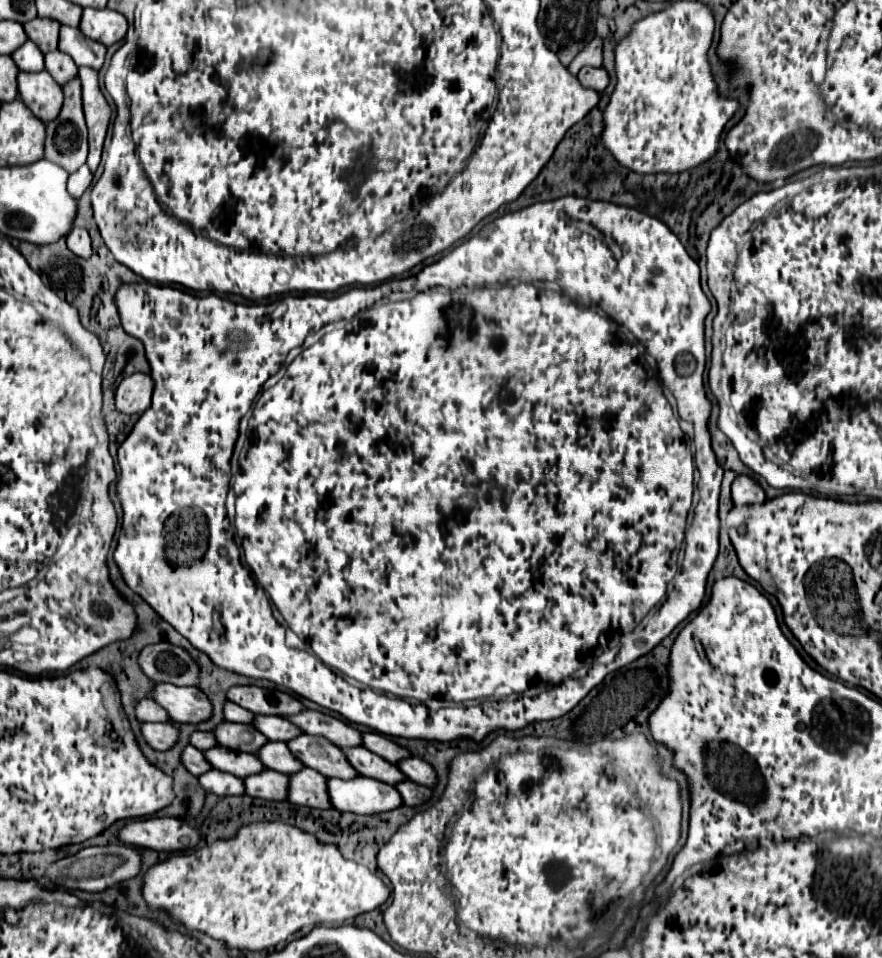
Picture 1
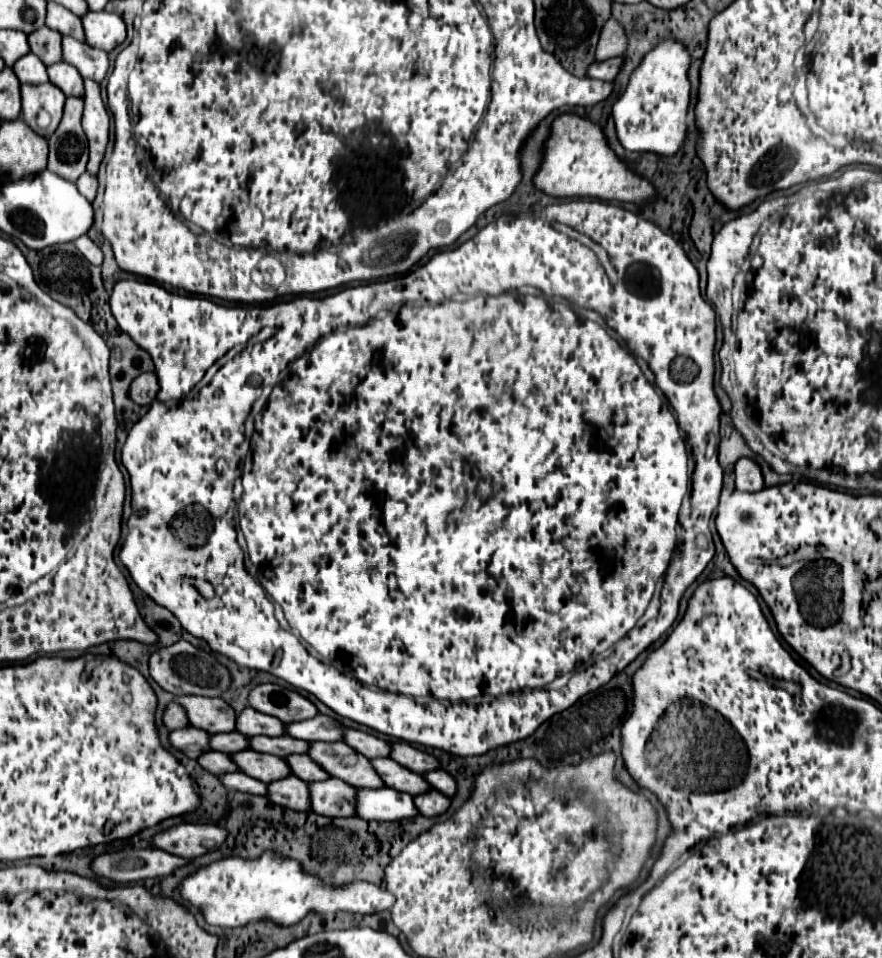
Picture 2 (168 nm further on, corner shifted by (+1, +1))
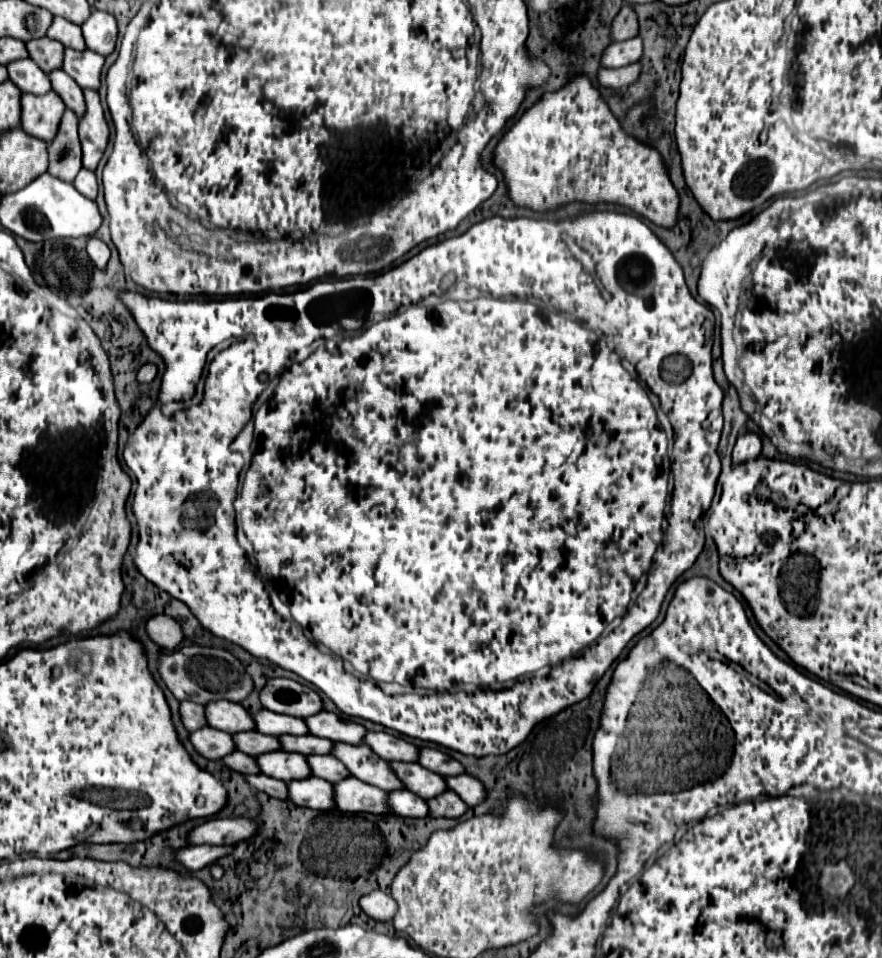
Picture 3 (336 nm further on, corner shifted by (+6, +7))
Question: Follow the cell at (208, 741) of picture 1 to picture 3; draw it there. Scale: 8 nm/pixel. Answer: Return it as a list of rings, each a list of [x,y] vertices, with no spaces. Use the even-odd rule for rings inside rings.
[[[256,730],[234,734],[234,742],[236,742],[236,750],[242,750],[250,756],[258,756],[258,754],[264,754],[264,752],[278,750],[278,740],[274,736],[260,734]]]

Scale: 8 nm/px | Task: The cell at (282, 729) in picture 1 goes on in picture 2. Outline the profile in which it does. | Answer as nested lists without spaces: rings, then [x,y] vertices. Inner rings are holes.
[[[317,714],[311,720],[301,720],[287,724],[287,734],[299,740],[307,742],[339,742],[343,740],[343,730],[345,726],[339,724],[337,720]]]

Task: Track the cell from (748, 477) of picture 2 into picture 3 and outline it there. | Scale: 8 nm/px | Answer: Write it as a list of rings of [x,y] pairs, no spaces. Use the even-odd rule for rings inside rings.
[[[742,434],[736,440],[734,452],[732,452],[732,462],[734,464],[744,464],[748,460],[756,460],[760,456],[760,438],[756,434]]]

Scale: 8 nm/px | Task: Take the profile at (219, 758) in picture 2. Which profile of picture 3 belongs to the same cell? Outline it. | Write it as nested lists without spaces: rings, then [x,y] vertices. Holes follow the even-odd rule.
[[[238,750],[226,754],[222,758],[222,764],[234,772],[240,772],[240,774],[258,774],[260,772],[258,766],[254,764],[254,756],[248,756],[248,754],[238,752]]]

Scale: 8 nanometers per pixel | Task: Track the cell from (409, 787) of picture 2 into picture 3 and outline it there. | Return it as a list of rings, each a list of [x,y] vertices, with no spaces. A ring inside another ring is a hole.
[[[388,762],[388,764],[394,770],[394,774],[402,780],[406,790],[414,792],[424,800],[434,798],[438,796],[438,792],[446,790],[444,778],[440,774],[434,774],[416,762]]]

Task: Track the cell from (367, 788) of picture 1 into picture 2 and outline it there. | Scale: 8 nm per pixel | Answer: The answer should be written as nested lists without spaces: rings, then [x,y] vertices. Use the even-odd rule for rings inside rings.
[[[391,788],[379,790],[357,790],[357,816],[363,820],[379,820],[379,822],[393,822],[415,818],[419,810],[415,810],[413,796],[405,792],[397,792]]]

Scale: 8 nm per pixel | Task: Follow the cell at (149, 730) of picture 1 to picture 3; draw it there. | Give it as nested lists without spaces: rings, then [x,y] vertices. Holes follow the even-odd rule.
[[[210,726],[190,732],[188,738],[196,748],[196,752],[208,760],[220,760],[220,756],[226,756],[230,750],[234,750],[232,736],[228,732],[214,730]]]

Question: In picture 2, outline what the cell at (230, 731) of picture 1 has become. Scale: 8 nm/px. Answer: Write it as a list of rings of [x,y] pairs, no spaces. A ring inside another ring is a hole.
[[[255,736],[255,738],[249,738],[251,742],[251,748],[255,752],[265,752],[265,754],[275,754],[275,756],[281,756],[285,758],[287,754],[307,754],[309,752],[309,742],[305,740],[297,740],[297,738],[291,738],[291,736],[277,736],[277,738],[271,738],[271,736]]]

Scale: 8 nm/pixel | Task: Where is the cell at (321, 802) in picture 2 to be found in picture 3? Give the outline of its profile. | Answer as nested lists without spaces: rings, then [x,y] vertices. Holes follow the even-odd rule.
[[[348,776],[334,784],[334,804],[340,812],[386,814],[386,792]]]

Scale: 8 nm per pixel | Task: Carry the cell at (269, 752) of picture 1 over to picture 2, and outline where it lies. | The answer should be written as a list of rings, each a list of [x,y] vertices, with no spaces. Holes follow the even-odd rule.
[[[293,754],[293,756],[287,756],[285,758],[287,764],[291,766],[293,774],[305,782],[321,782],[321,780],[327,780],[329,774],[309,756],[299,756],[299,754]]]

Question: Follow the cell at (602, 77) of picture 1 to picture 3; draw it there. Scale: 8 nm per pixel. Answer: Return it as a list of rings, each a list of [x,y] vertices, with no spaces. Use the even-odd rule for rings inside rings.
[[[630,38],[626,42],[614,42],[614,44],[610,44],[604,50],[600,64],[604,68],[620,68],[620,66],[634,64],[640,56],[642,56],[642,40]]]

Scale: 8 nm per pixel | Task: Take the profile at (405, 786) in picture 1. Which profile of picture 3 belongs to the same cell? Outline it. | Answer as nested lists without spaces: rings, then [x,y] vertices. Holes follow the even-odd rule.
[[[446,790],[430,800],[426,800],[430,808],[430,816],[444,816],[444,818],[460,818],[468,806],[460,800],[460,796],[452,790]]]

